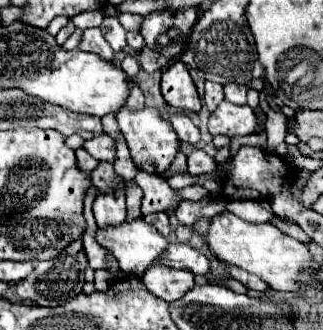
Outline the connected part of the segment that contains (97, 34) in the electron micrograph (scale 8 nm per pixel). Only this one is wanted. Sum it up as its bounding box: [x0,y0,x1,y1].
[78,27,114,61]

